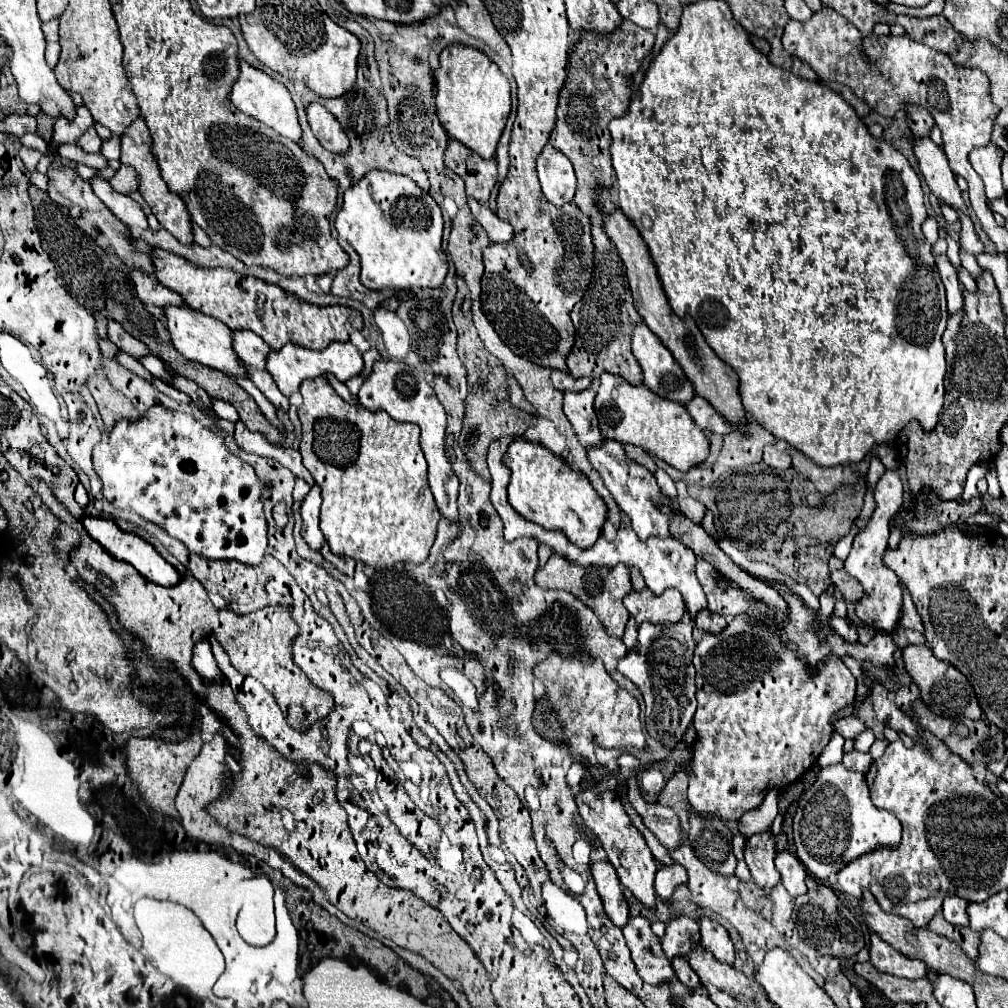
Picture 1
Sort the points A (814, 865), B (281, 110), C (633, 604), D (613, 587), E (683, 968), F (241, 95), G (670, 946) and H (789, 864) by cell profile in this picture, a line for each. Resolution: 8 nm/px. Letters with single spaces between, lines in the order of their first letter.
A
B F
C
D
E
G
H

